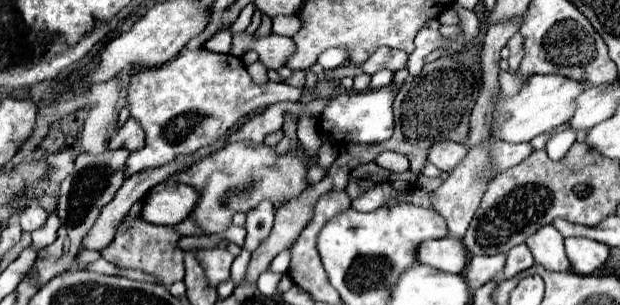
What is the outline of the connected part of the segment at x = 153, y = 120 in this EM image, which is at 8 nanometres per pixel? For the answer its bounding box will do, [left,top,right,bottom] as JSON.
[124,47,304,179]

